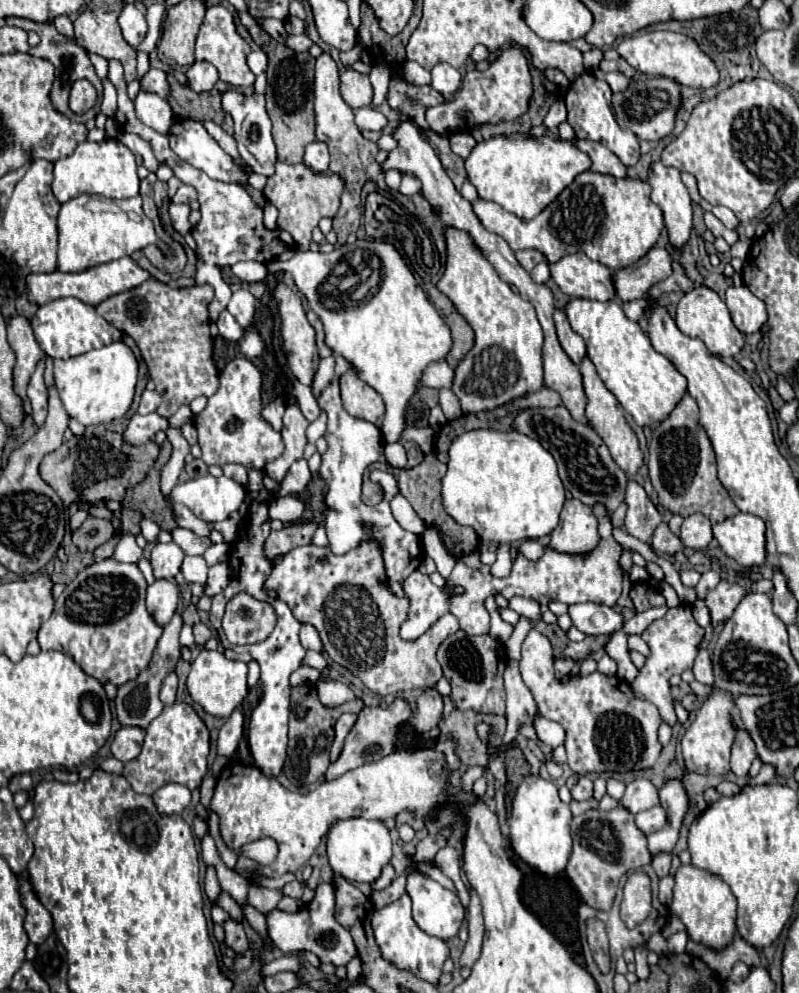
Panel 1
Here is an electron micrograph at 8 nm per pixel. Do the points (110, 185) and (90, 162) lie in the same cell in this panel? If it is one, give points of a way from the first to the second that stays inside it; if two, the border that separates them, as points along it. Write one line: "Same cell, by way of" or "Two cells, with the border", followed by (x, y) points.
Same cell, by way of (108, 167)

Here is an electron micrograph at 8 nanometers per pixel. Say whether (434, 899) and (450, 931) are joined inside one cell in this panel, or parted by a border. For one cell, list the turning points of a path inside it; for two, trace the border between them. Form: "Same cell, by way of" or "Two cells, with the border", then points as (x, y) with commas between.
Same cell, by way of (445, 915)

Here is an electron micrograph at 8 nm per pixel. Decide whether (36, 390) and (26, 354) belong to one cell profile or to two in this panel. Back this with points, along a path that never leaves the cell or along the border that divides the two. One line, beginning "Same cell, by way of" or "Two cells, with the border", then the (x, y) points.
Two cells, with the border (32, 416), (32, 407), (28, 402), (26, 390), (37, 363), (44, 356)

